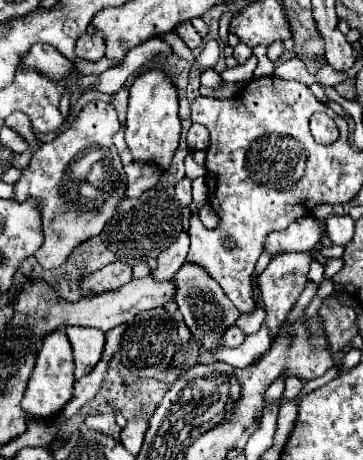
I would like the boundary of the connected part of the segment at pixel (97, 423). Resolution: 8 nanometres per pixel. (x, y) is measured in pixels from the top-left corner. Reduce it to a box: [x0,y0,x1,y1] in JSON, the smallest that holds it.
[84,414,122,439]

